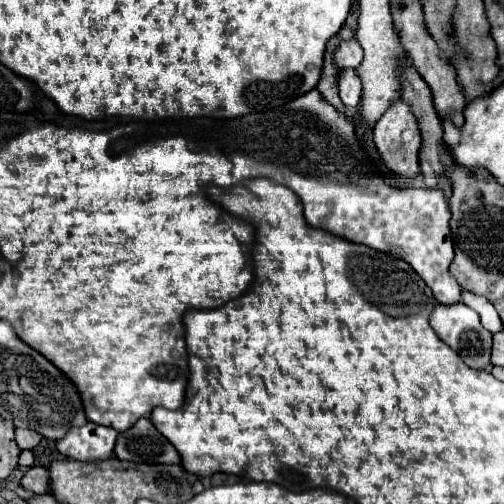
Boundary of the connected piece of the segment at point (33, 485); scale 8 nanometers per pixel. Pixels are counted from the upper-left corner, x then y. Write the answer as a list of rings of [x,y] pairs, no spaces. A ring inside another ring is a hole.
[[[30,467],[28,473],[22,477],[20,481],[26,489],[34,491],[36,495],[44,495],[44,493],[52,493],[50,489],[50,475],[48,475],[48,469],[46,467]]]

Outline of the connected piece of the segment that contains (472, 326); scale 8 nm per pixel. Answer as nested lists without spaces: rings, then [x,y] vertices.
[[[464,303],[436,305],[430,325],[452,351],[462,355],[468,367],[484,369],[490,363],[492,333],[484,331],[480,317]]]

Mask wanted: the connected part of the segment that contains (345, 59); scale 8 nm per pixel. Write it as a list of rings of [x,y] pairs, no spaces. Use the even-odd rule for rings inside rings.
[[[350,39],[350,41],[340,41],[340,45],[336,47],[334,51],[334,65],[342,71],[342,69],[356,69],[360,63],[362,63],[362,47],[356,39]]]

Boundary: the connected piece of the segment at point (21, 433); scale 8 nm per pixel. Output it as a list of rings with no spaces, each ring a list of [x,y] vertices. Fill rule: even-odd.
[[[16,429],[16,443],[20,449],[34,449],[40,443],[42,435],[30,429]]]

